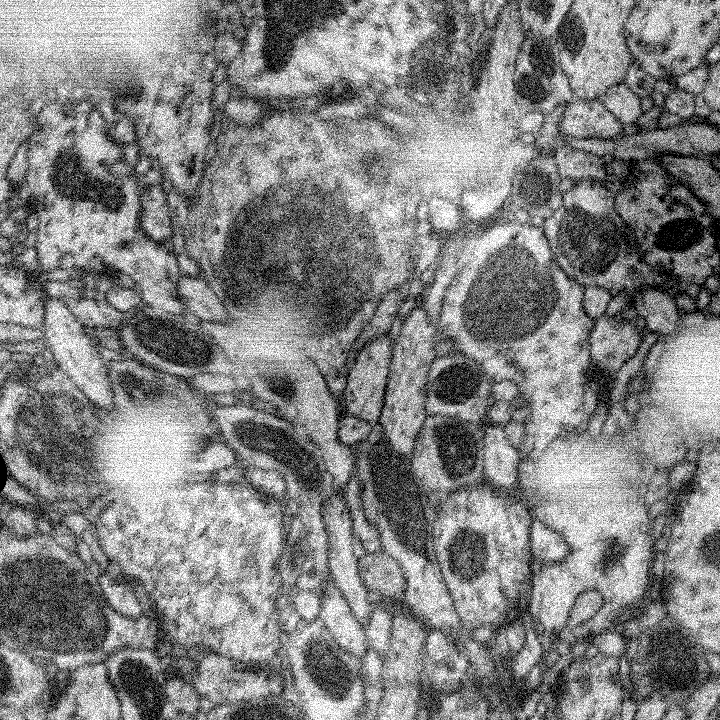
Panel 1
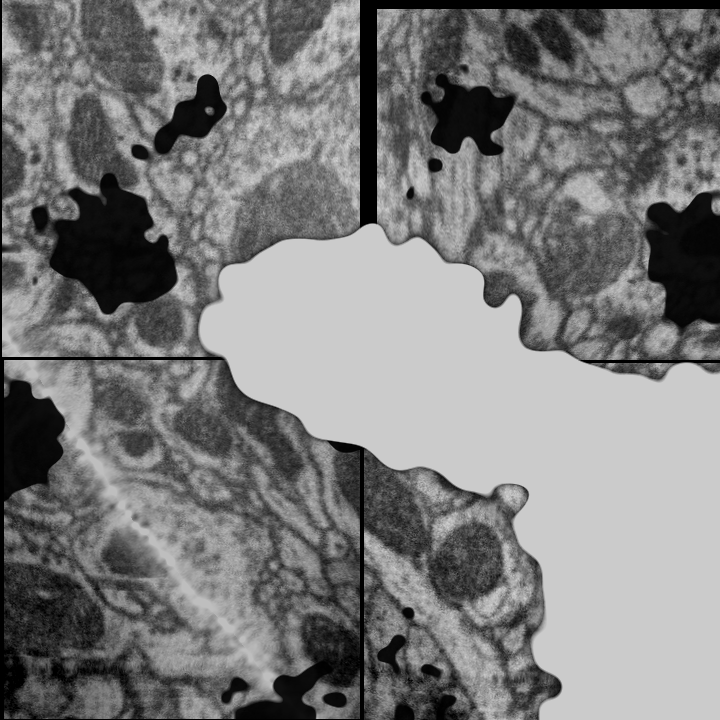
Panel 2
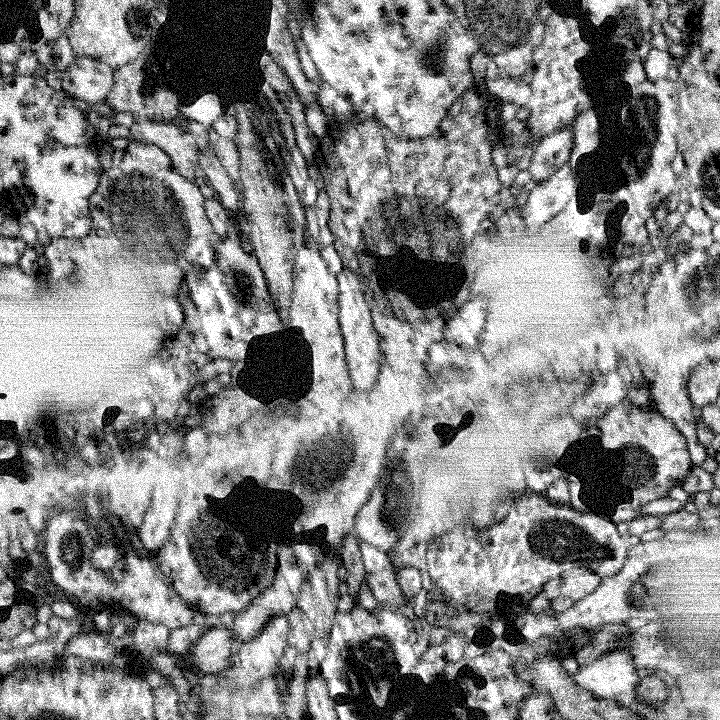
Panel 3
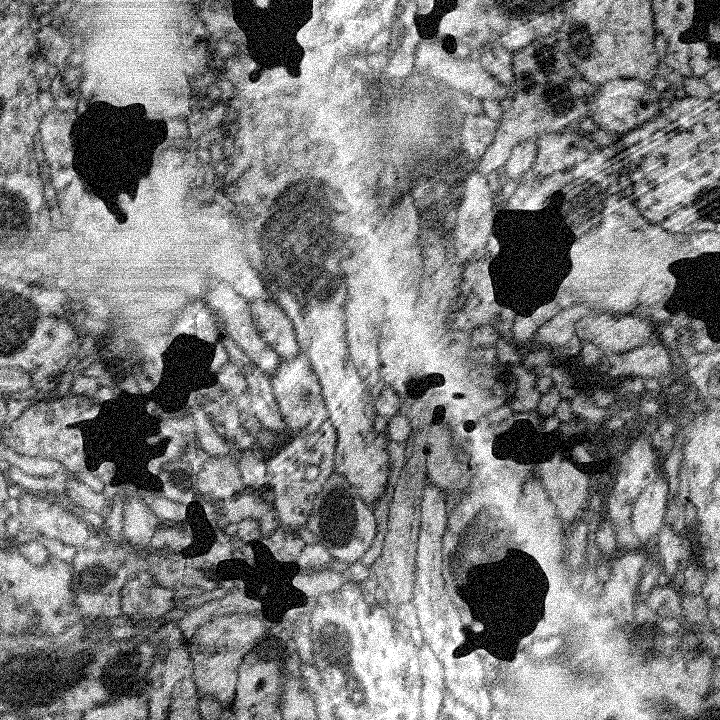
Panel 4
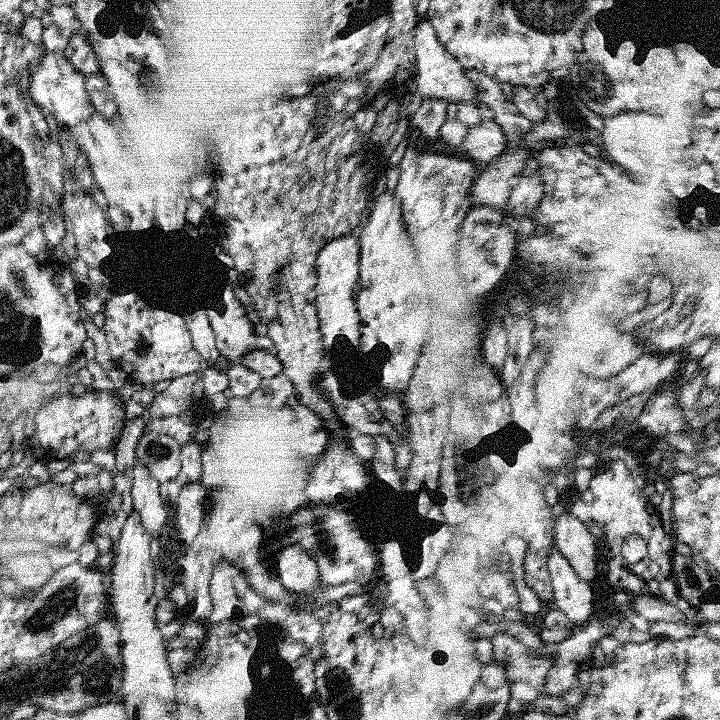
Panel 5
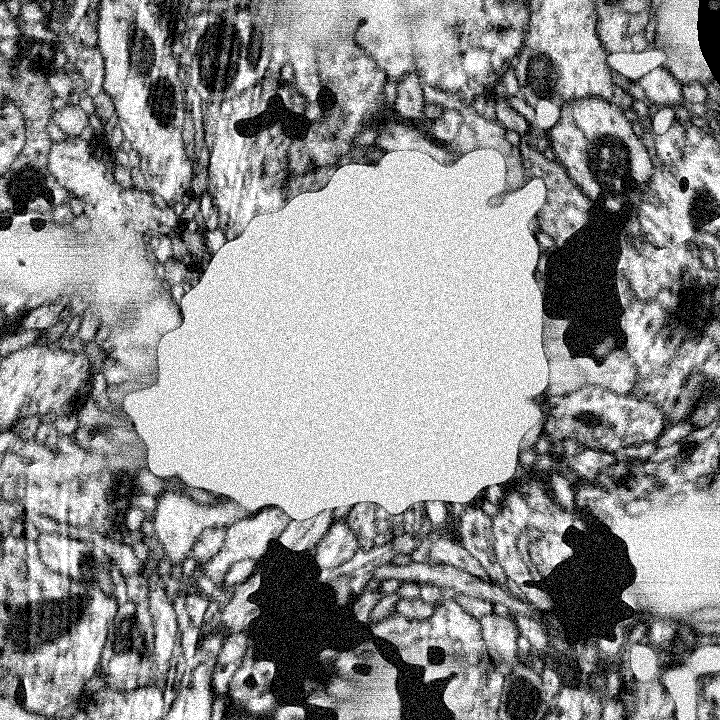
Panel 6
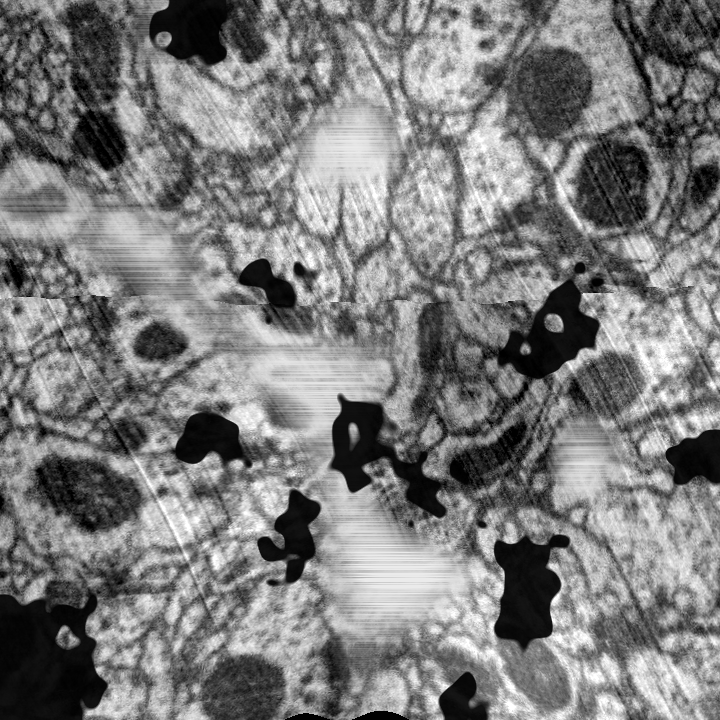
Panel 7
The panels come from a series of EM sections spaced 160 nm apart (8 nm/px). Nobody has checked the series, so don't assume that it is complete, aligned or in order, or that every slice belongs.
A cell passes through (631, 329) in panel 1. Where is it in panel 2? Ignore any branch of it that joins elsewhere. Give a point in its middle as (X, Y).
(590, 354)

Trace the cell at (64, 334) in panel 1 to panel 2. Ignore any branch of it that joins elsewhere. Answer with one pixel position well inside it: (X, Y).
(74, 389)

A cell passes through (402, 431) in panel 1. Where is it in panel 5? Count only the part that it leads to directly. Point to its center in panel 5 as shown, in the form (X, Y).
(392, 299)

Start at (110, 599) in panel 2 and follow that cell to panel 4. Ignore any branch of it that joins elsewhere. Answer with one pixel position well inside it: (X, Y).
(143, 604)

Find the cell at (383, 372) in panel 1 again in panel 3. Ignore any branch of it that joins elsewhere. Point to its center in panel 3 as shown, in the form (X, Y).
(354, 320)

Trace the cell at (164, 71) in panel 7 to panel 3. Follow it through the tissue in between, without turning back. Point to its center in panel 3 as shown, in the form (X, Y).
(411, 217)

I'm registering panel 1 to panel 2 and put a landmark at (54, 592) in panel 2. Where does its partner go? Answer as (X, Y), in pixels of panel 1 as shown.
(67, 591)

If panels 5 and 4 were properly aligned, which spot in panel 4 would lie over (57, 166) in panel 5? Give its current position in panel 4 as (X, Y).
(53, 212)

